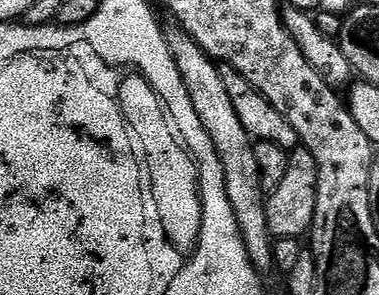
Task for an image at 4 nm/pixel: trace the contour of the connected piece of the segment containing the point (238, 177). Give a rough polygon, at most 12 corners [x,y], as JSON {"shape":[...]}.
{"shape":[[181,26],[166,43],[224,168],[250,259],[274,265],[268,192],[219,63]]}

